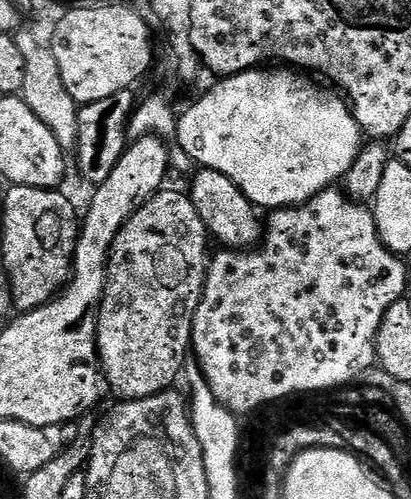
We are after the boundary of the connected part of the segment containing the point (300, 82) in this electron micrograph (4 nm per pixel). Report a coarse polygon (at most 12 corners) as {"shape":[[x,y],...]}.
{"shape":[[296,70],[223,77],[174,140],[257,209],[343,181],[360,123]]}

